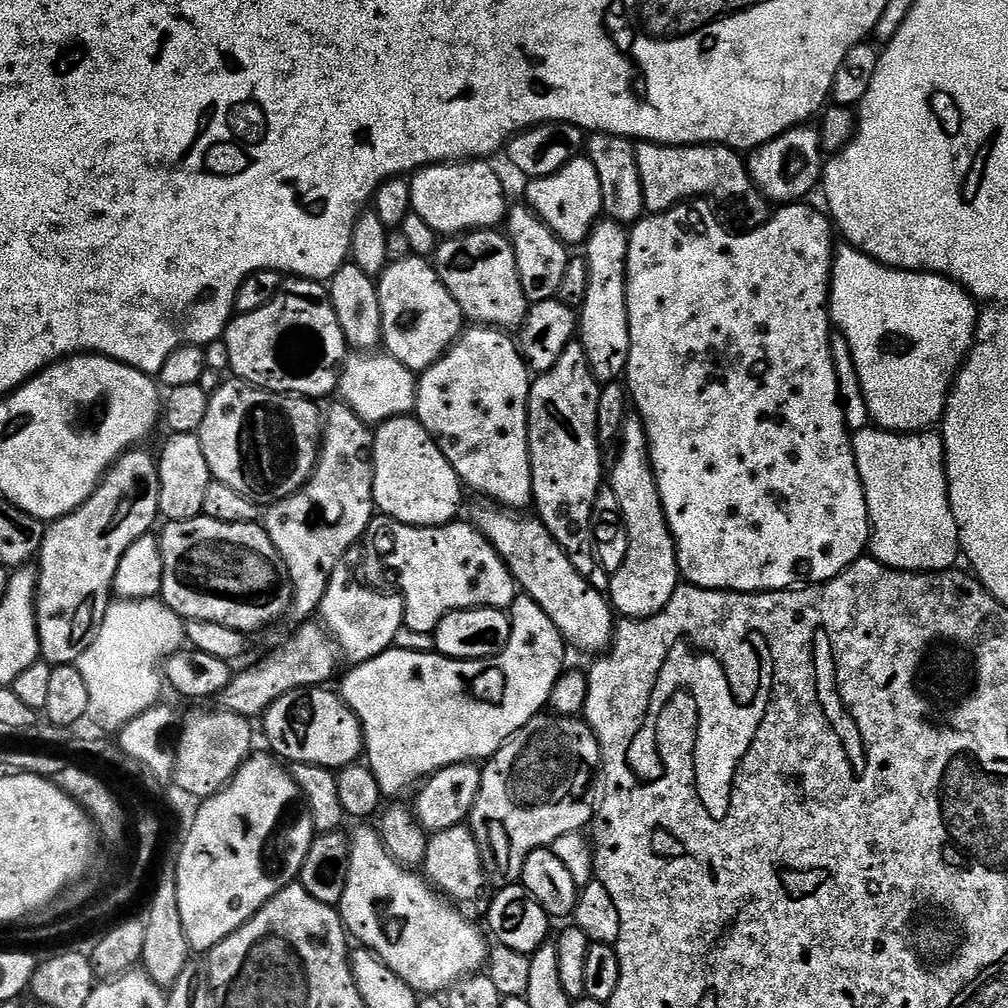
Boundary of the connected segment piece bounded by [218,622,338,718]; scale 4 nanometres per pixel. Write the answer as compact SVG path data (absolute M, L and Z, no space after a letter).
M304 622L297 628L300 629L281 648L276 648L269 654L268 660L233 675L226 690L218 697L221 709L236 712L239 716L260 718L275 700L282 698L282 694L329 683L327 680L335 674L336 660L338 661L338 649L332 643L332 637L316 622Z

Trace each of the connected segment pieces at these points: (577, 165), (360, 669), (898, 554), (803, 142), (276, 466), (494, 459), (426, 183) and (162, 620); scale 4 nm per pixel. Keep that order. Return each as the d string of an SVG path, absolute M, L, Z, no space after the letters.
M577 158L562 166L562 170L549 176L529 179L527 184L527 207L531 208L542 222L546 222L546 226L565 244L583 245L604 210L602 186L598 182L598 170L594 170L594 162Z
M523 594L517 595L511 611L521 612L524 617L520 621L518 619L515 621L510 642L506 642L498 663L504 668L517 667L516 689L512 692L512 700L516 704L528 700L524 712L508 712L504 704L488 704L488 692L492 696L498 695L499 684L503 682L504 676L500 672L492 672L487 676L484 673L490 667L487 660L451 660L449 656L441 656L437 651L411 652L393 646L387 652L361 659L352 666L357 668L352 668L345 674L344 681L341 682L340 688L338 687L338 695L344 705L358 718L364 735L363 755L374 778L378 778L381 797L403 797L400 795L411 784L419 785L433 772L451 764L487 761L513 734L522 730L522 726L526 726L526 722L530 722L533 716L541 715L554 684L558 682L566 668L564 637L554 626L554 622L550 622L548 615Z
M869 426L852 436L852 449L855 450L855 462L858 466L858 474L862 482L863 492L866 494L866 506L868 514L869 539L868 550L872 559L883 564L886 568L894 568L898 572L947 572L955 569L956 559L961 559L960 539L958 538L958 522L955 518L949 519L946 524L910 524L910 518L920 518L924 514L924 496L940 496L945 495L948 486L948 475L946 474L946 466L944 465L944 444L941 435L936 432L923 433L895 433L888 432L884 429Z
M797 126L778 138L751 149L746 163L748 173L757 193L761 192L768 200L780 200L781 205L800 202L812 187L819 185L822 180L822 149L820 133L812 126Z
M228 378L221 383L217 392L211 393L206 406L206 418L202 421L202 426L198 433L202 442L202 454L206 454L206 462L212 471L212 479L218 482L226 482L226 486L231 486L238 490L246 498L256 501L261 506L271 506L277 500L285 500L290 494L294 494L312 476L312 471L316 468L316 462L320 454L320 441L322 439L322 412L315 408L311 399L303 396L290 396L283 392L267 392L264 388L254 388L251 384L245 384L239 378Z
M472 326L467 329L456 341L455 344L446 352L440 360L434 362L432 366L424 372L419 373L416 386L416 411L414 413L417 420L428 433L432 435L436 445L442 450L446 462L454 466L454 470L460 475L461 485L465 489L477 492L480 496L485 496L485 501L493 505L509 510L524 510L533 503L532 499L532 467L530 466L530 454L528 453L528 395L532 389L532 380L530 379L530 369L524 363L524 357L520 354L517 341L512 340L507 331L499 328L489 328L487 326Z
M484 158L447 164L429 164L419 169L410 180L411 211L423 218L441 237L458 236L461 232L492 230L503 225L510 201L504 197L500 176Z
M159 599L109 603L92 645L82 653L78 667L90 693L90 718L107 730L119 730L147 708L155 708L162 688L162 665L182 647L178 617Z

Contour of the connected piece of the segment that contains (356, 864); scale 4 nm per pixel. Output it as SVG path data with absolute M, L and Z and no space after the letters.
M356 826L350 832L348 840L346 875L342 880L344 893L338 903L340 919L343 920L345 929L355 939L357 936L363 947L369 948L379 960L386 962L386 966L390 966L390 970L394 970L394 974L398 974L398 978L402 978L402 982L406 982L406 986L410 986L418 994L443 993L465 976L479 973L485 967L490 947L489 941L484 941L485 933L480 933L460 913L463 911L437 892L419 871L395 860L385 850L375 827L364 827L368 826Z

